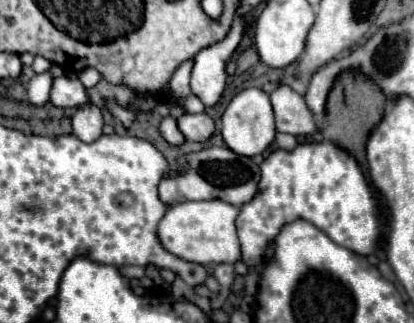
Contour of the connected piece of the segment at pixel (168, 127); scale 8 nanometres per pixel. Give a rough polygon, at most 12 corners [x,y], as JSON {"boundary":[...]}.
{"boundary":[[173,106],[159,125],[162,137],[181,146],[185,136],[179,132],[177,119],[183,116],[181,106]]}

